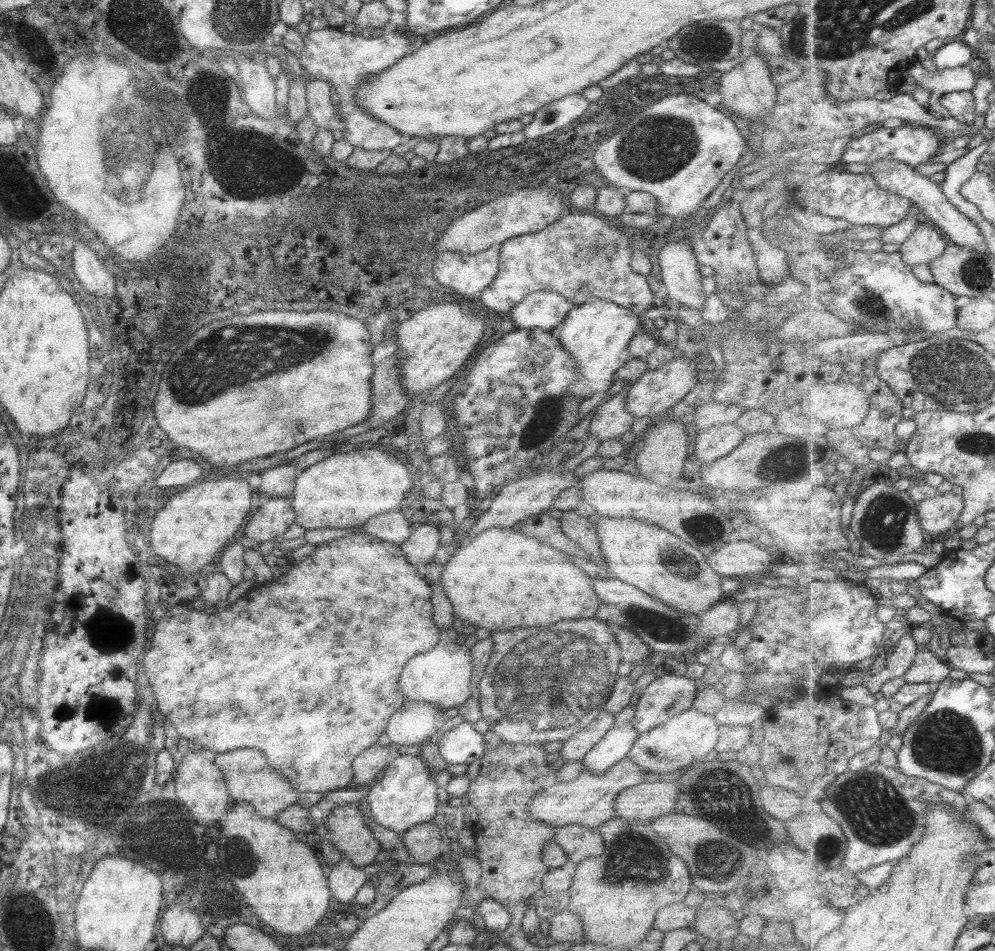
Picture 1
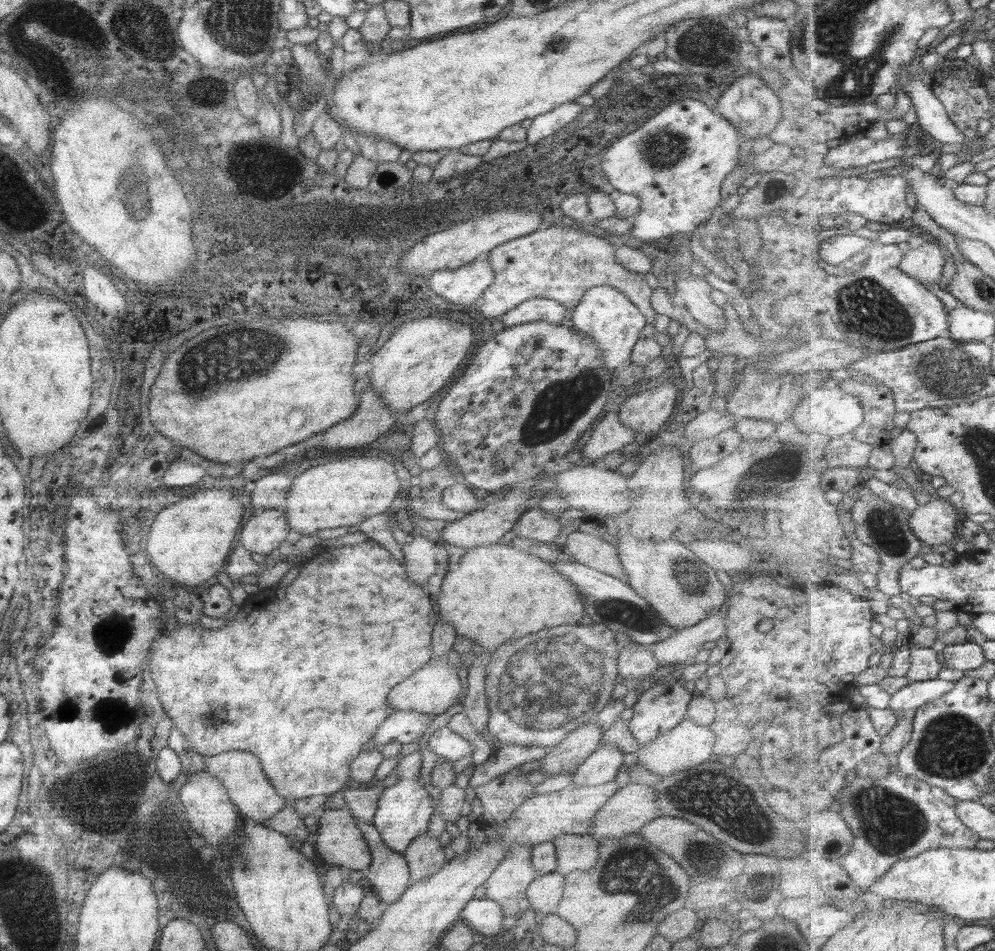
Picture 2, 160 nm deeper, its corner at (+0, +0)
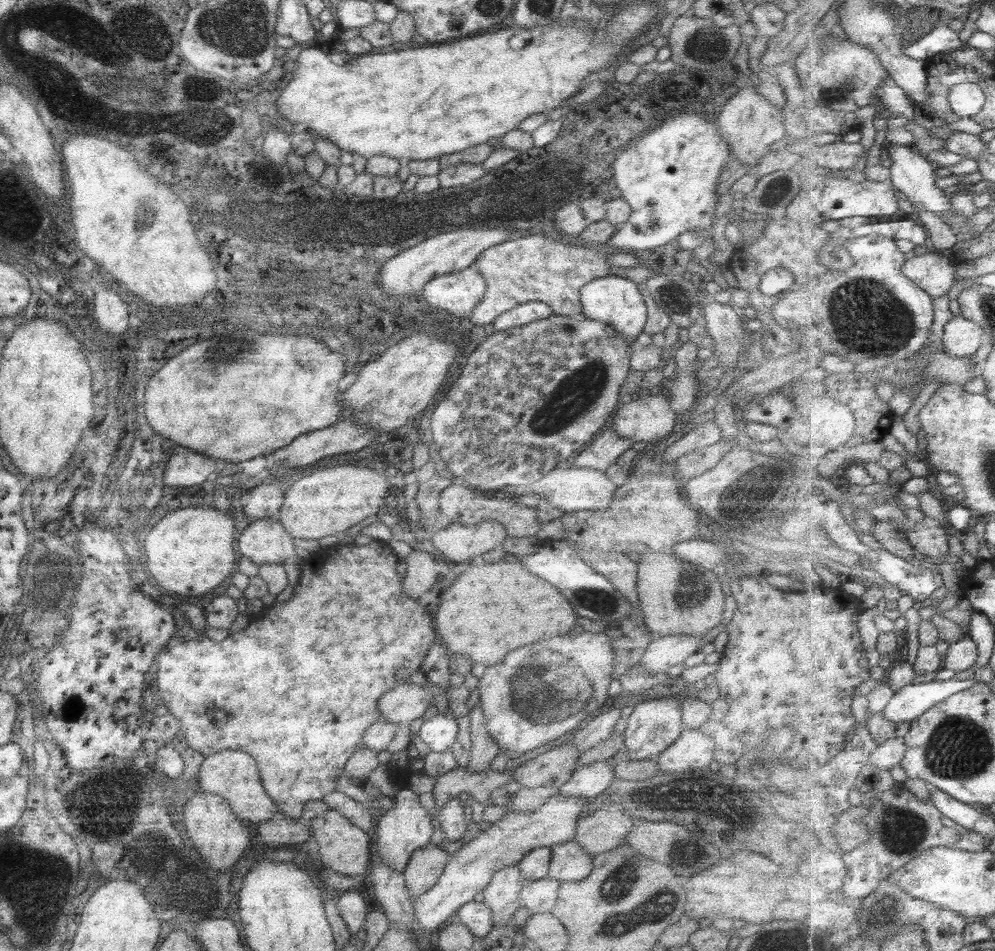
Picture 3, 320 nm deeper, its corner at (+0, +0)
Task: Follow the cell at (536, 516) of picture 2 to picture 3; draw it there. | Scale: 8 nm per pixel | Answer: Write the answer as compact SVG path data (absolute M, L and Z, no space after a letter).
M450 483L439 493L438 510L440 515L445 516L445 519L452 524L473 526L483 521L495 521L503 525L506 536L510 538L535 536L540 526L537 523L537 514L531 508L525 508L521 503L509 502L509 500L484 497L478 491L468 489L463 484Z

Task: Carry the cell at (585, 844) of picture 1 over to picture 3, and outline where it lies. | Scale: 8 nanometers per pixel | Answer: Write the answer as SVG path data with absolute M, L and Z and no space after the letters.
M574 841L554 844L549 847L550 861L547 878L556 882L577 882L583 880L592 869L592 857L581 850Z

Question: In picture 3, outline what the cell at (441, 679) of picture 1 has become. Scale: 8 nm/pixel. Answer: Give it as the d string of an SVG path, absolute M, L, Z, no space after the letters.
M405 682L387 690L377 699L377 712L394 726L409 726L433 702L435 691L443 692L443 689L434 688L430 684L415 685Z

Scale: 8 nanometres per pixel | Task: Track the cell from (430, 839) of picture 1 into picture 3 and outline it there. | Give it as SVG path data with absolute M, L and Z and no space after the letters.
M431 844L411 853L401 872L410 900L411 896L419 896L432 888L442 873L448 857L449 855L443 849L440 850Z

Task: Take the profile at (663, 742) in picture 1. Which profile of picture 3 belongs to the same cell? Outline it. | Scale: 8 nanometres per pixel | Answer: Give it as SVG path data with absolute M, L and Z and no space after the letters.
M683 728L679 736L655 756L655 764L663 773L701 770L711 764L713 741L698 729Z

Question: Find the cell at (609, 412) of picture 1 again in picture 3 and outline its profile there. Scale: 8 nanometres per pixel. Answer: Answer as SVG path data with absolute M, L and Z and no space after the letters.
M607 428L598 432L593 441L575 456L571 466L604 472L615 462L615 458L631 448L632 444L631 440L619 438L610 428Z

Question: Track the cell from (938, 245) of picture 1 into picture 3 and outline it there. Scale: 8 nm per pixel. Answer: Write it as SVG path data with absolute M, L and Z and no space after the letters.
M942 253L917 255L903 265L902 271L934 299L947 294L957 282L957 266Z

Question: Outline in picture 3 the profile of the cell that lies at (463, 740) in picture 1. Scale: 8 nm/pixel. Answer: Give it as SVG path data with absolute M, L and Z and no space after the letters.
M447 711L425 719L420 725L417 736L431 752L445 752L450 750L451 744L455 741L456 732L455 717Z

